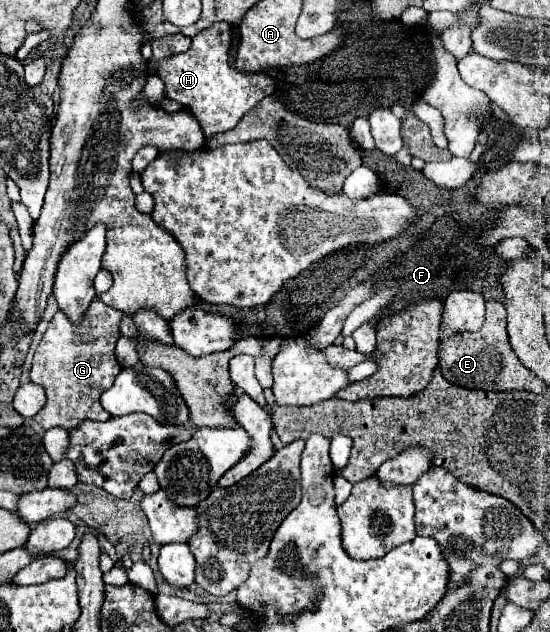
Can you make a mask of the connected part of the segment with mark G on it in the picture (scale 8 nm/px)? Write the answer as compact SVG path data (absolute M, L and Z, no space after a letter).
M98 299L90 305L82 325L72 325L66 317L62 317L62 311L54 315L44 339L36 349L34 365L30 371L30 379L44 385L48 393L48 403L34 417L34 421L42 429L62 427L66 431L74 431L74 427L78 427L86 419L110 419L110 413L106 413L100 405L100 395L112 385L114 377L122 369L114 355L114 347L120 337L122 317L122 311L106 307Z

